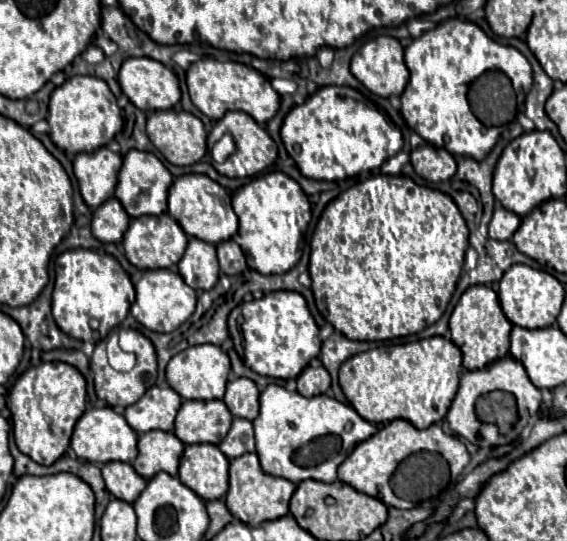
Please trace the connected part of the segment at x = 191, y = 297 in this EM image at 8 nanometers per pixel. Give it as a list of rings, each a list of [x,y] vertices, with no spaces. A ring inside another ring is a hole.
[[[147,269],[137,287],[137,303],[131,307],[131,315],[149,331],[171,333],[185,323],[195,309],[195,291],[183,281],[177,271],[171,269]]]

